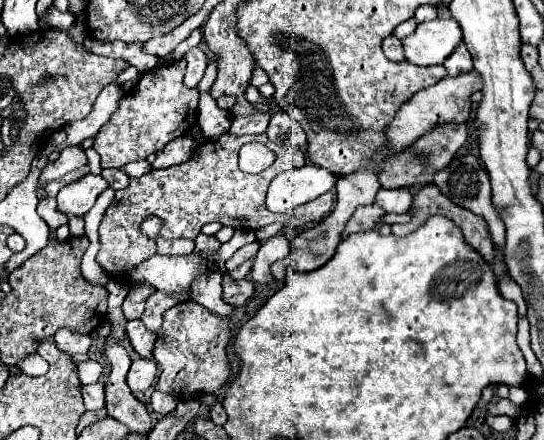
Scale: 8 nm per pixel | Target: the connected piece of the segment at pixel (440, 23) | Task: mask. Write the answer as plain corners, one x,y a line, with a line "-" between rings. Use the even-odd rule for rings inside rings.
434,18
418,24
416,32
402,40
404,58
418,66
442,64
462,42
462,28
454,18

